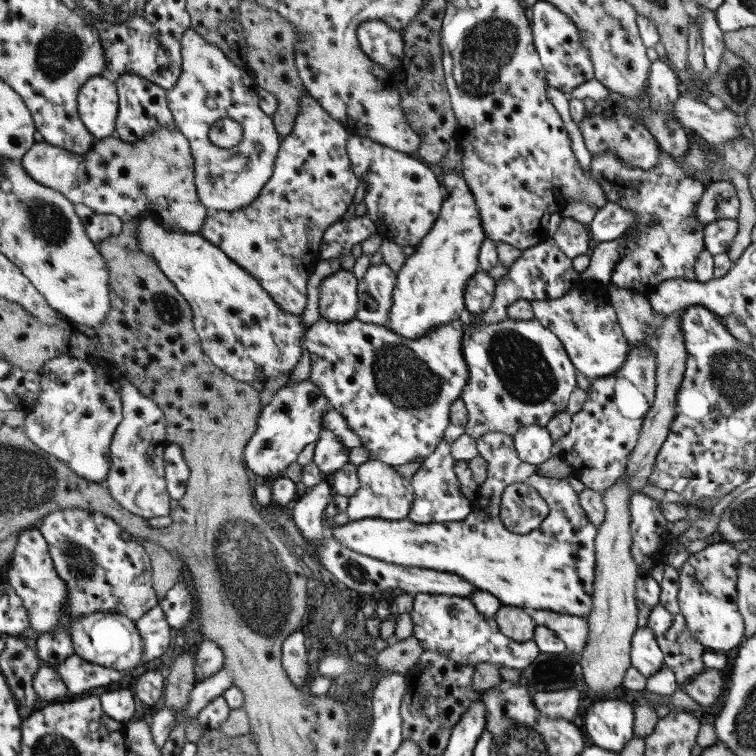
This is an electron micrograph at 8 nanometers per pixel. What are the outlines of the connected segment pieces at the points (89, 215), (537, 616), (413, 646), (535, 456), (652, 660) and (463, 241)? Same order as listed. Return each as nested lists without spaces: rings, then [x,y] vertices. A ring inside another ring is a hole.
[[[75,205],[75,213],[83,222],[88,238],[95,244],[117,235],[123,225],[123,220],[115,214],[96,214],[86,205]]]
[[[531,610],[535,626],[545,626],[561,638],[569,652],[581,653],[586,646],[589,626],[587,619],[581,616],[560,614],[551,610]]]
[[[412,635],[404,640],[393,640],[379,652],[375,662],[383,671],[404,674],[415,666],[424,651],[425,648]]]
[[[544,426],[521,427],[513,437],[517,455],[522,462],[539,465],[554,454],[555,442]]]
[[[647,626],[637,627],[631,638],[631,666],[650,678],[663,667],[663,652]]]
[[[444,173],[441,190],[441,209],[428,234],[404,261],[396,275],[392,292],[392,306],[386,328],[409,339],[415,339],[436,326],[446,326],[461,319],[466,313],[464,288],[479,266],[479,250],[485,239],[485,230],[474,195],[462,173]]]

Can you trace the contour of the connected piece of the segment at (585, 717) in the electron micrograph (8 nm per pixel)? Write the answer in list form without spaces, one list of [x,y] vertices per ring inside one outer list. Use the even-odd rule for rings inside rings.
[[[624,699],[618,700],[602,700],[602,702],[596,702],[588,708],[588,712],[582,711],[582,715],[579,721],[584,734],[587,737],[589,744],[599,746],[601,749],[614,751],[619,753],[630,741],[634,739],[634,706],[632,703],[625,701]]]

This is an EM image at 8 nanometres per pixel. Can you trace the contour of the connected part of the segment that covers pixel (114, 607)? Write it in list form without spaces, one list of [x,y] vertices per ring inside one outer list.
[[[68,508],[52,511],[37,523],[39,531],[48,543],[50,557],[56,574],[67,586],[67,614],[71,618],[85,616],[94,612],[118,613],[137,621],[151,608],[159,606],[156,591],[153,587],[153,572],[149,556],[143,547],[142,540],[126,532],[118,521],[102,513]]]

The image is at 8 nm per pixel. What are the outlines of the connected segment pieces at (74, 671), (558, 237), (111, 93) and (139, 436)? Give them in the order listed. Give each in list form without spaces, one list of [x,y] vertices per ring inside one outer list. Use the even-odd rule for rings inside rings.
[[[76,653],[71,654],[56,667],[72,695],[87,693],[92,688],[106,686],[111,682],[120,680],[127,673],[86,662]]]
[[[563,218],[556,232],[550,238],[571,259],[583,254],[589,254],[593,246],[587,226],[573,218]]]
[[[92,76],[77,94],[79,117],[93,137],[114,136],[119,113],[117,86],[106,76]]]
[[[124,378],[119,391],[123,420],[116,428],[110,445],[111,467],[104,485],[111,497],[132,514],[147,519],[172,515],[164,470],[164,451],[170,442],[162,409]]]

